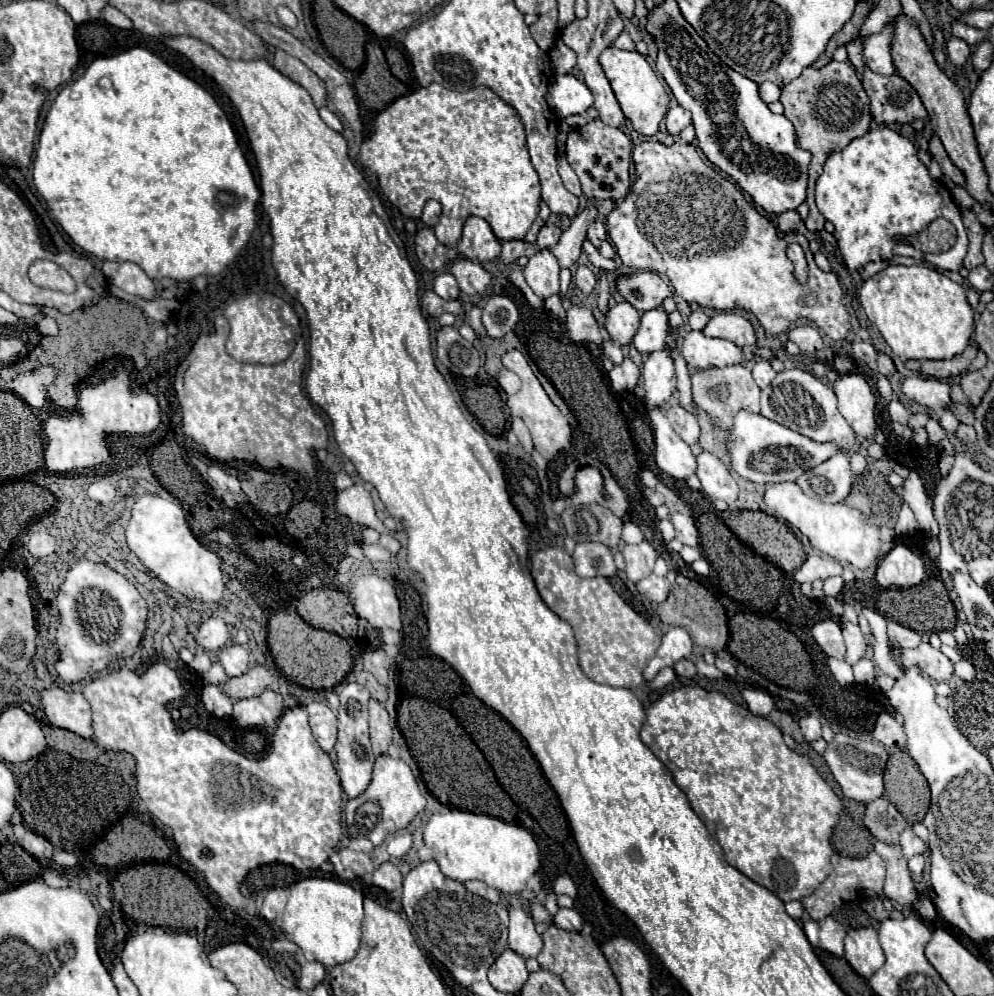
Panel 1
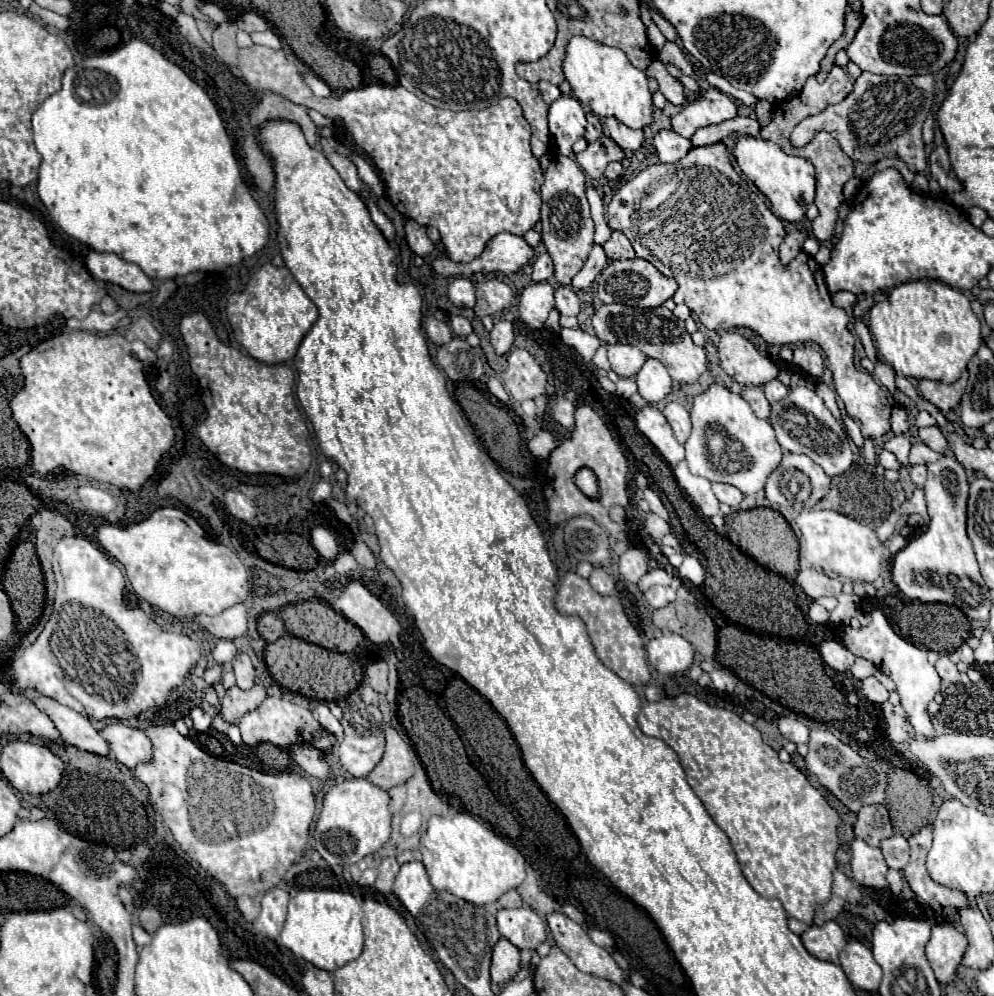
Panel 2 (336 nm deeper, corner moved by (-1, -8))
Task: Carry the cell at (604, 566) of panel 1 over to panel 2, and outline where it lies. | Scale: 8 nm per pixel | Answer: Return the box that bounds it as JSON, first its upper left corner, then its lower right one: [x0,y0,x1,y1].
[590,566,614,596]

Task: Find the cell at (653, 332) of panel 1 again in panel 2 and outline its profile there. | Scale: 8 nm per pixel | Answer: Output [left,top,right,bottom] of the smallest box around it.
[636,358,672,404]

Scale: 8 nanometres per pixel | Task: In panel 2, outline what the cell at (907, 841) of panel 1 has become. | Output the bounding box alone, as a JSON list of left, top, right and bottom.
[880,834,910,870]

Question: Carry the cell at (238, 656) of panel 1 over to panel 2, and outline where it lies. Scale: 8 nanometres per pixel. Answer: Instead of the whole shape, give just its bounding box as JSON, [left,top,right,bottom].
[232,654,254,690]

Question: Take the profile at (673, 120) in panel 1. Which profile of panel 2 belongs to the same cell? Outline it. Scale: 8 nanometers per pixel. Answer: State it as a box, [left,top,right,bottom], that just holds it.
[654,130,692,164]

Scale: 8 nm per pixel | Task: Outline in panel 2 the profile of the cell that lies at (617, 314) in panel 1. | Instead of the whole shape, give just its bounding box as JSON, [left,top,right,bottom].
[608,344,646,378]

